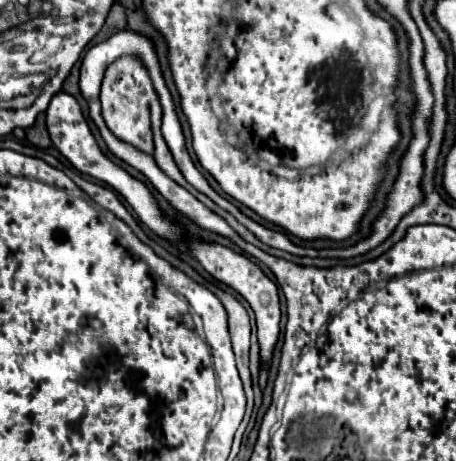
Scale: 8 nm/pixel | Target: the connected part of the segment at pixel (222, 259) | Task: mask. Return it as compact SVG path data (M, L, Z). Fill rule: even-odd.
M192 243L192 253L196 255L196 259L202 263L202 267L220 283L228 285L230 289L234 289L236 293L240 293L252 307L254 315L256 315L256 325L258 325L258 343L260 343L260 355L264 359L270 361L272 357L272 349L278 341L278 333L280 333L280 305L278 305L278 287L276 283L272 283L262 269L252 263L250 259L246 259L244 255L222 247L222 245L214 245L214 243Z

